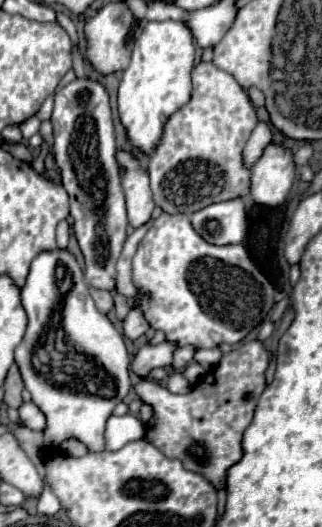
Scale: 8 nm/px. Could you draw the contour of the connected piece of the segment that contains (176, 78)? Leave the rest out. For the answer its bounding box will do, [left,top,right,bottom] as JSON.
[118,21,194,153]

